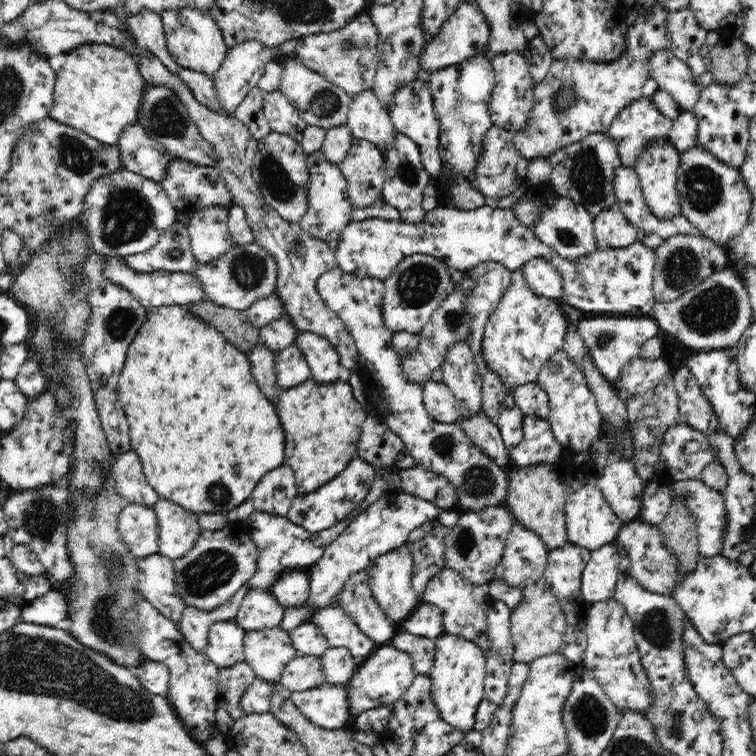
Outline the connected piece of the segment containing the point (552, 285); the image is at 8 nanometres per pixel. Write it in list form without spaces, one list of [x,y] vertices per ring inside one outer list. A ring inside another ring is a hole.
[[[536,257],[520,269],[528,287],[534,294],[560,301],[563,298],[563,279],[548,259]]]

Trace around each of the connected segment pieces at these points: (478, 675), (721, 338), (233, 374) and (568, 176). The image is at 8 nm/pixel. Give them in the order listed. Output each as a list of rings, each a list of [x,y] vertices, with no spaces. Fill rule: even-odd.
[[[444,632],[435,640],[434,664],[428,674],[431,678],[433,701],[442,720],[464,734],[473,730],[474,715],[484,697],[484,680],[487,676],[485,664],[485,651],[465,637]]]
[[[731,266],[712,274],[677,300],[656,303],[649,316],[676,341],[699,352],[737,347],[743,332],[754,322],[749,294]]]
[[[184,306],[162,307],[158,312],[150,312],[148,320],[140,325],[140,332],[132,340],[128,354],[121,368],[117,384],[117,400],[125,413],[126,420],[130,424],[131,448],[140,456],[146,480],[150,486],[160,495],[160,499],[171,500],[179,504],[186,510],[199,513],[227,514],[246,499],[251,497],[252,489],[260,482],[260,479],[274,468],[278,468],[284,460],[284,432],[280,426],[280,420],[276,416],[274,404],[268,402],[269,398],[264,398],[254,375],[251,371],[251,364],[247,354],[239,351],[231,345],[224,336],[212,325],[199,320],[196,316],[184,309]],[[182,472],[192,472],[182,480]]]
[[[606,133],[589,134],[550,154],[547,158],[553,166],[548,182],[558,197],[575,200],[595,216],[606,207],[618,206],[613,187],[614,171],[622,167],[617,153],[617,144]]]

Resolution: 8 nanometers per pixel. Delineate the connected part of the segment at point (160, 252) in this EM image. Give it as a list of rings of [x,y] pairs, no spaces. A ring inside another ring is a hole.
[[[175,221],[146,252],[123,256],[128,269],[144,274],[155,271],[190,273],[196,268],[188,229]]]

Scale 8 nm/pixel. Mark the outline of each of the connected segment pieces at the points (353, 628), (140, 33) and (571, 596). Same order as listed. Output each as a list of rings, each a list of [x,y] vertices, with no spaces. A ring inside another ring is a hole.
[[[338,604],[328,605],[311,617],[330,647],[344,647],[359,662],[370,656],[380,644],[366,636],[352,617]]]
[[[140,9],[136,14],[126,16],[125,24],[133,33],[140,47],[157,56],[160,62],[172,68],[176,68],[176,62],[170,56],[166,46],[166,35],[161,15],[148,9]]]
[[[571,542],[549,552],[543,579],[568,616],[568,626],[583,626],[585,612],[589,609],[590,603],[581,593],[581,576],[590,556],[590,550]]]

